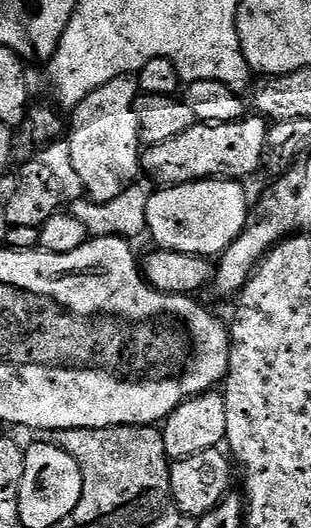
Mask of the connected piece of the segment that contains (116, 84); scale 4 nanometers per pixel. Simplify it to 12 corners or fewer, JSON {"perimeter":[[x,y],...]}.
{"perimeter":[[137,74],[69,112],[72,169],[92,202],[139,178]]}

